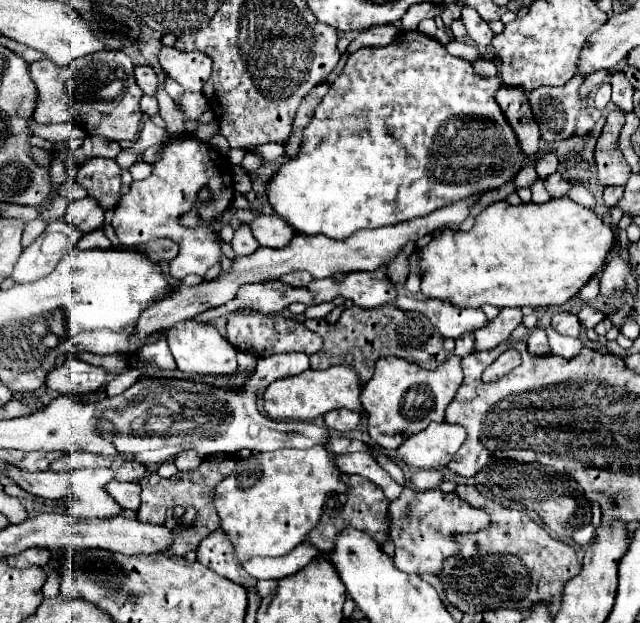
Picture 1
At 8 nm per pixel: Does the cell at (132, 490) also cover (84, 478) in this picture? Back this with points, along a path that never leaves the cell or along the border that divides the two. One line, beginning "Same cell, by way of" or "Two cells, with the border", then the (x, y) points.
Two cells, with the border (114, 480), (108, 483), (107, 492), (123, 507), (123, 510), (125, 512)

